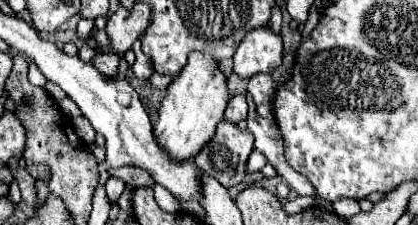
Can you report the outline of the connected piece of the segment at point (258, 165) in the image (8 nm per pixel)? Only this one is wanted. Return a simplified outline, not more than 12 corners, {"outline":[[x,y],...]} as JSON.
{"outline":[[255,153],[249,157],[247,173],[261,171],[267,163],[265,155]]}

